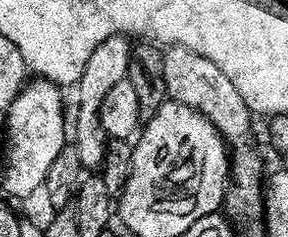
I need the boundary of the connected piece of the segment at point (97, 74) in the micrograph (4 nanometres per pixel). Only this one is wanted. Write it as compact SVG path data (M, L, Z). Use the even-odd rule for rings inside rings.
M123 36L107 38L97 46L85 64L85 70L77 78L77 112L75 114L74 146L79 154L82 169L98 169L107 152L109 134L105 132L105 121L100 117L100 108L104 104L106 94L117 86L118 82L126 79L129 60L132 55L130 41Z

